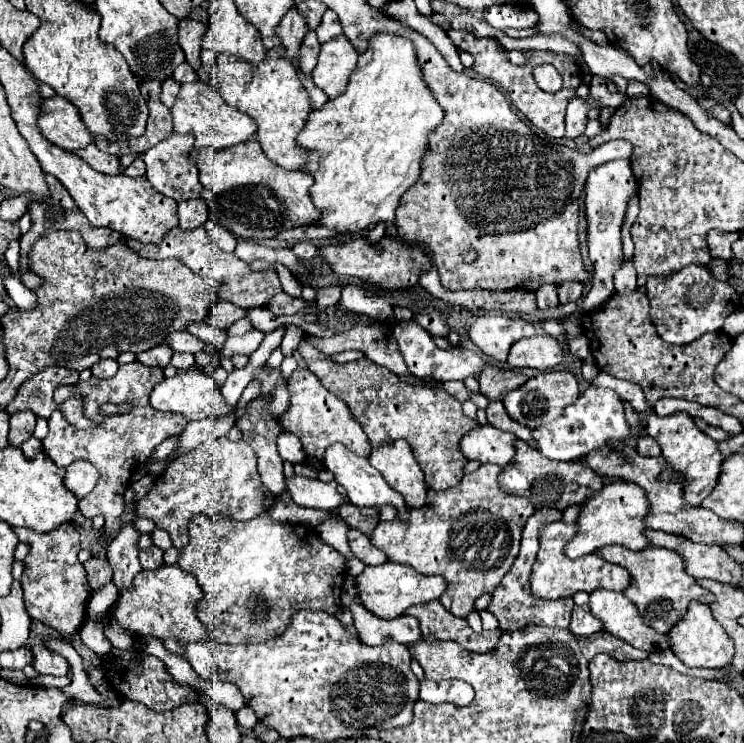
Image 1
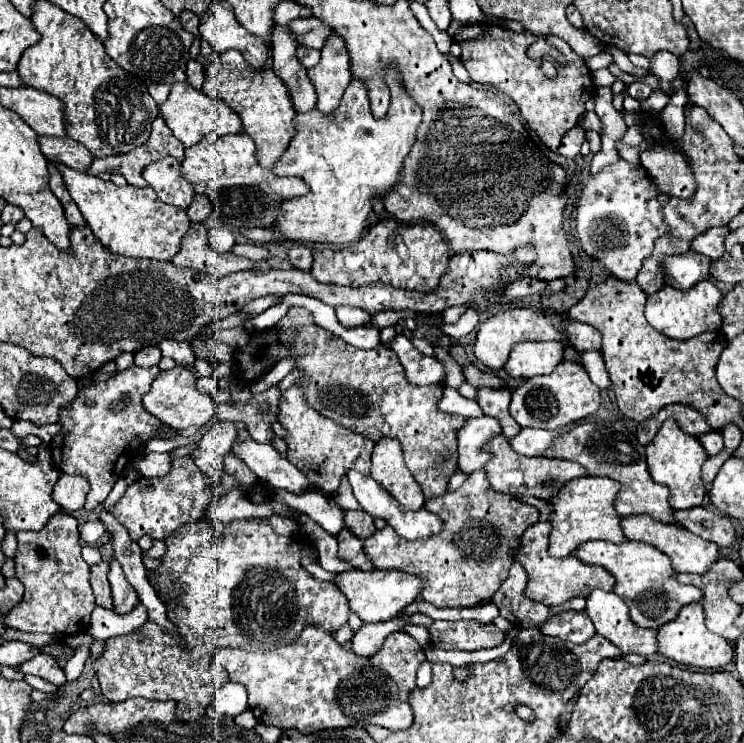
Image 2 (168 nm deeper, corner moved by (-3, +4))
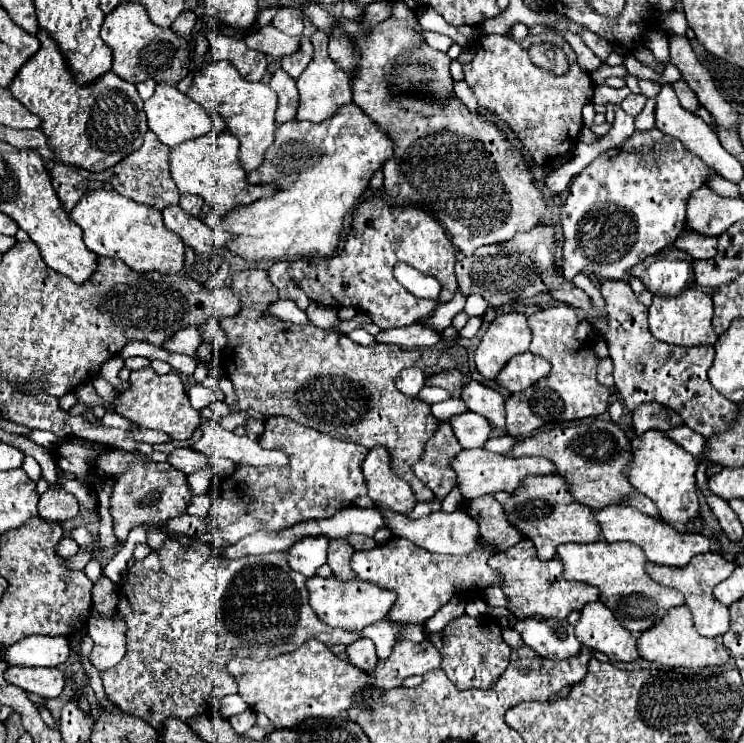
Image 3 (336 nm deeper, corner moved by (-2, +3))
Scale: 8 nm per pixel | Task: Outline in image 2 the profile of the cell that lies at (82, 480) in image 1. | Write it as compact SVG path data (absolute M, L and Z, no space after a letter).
M62 475L54 487L54 501L62 505L66 513L74 513L84 507L84 499L88 495L88 479L82 475Z

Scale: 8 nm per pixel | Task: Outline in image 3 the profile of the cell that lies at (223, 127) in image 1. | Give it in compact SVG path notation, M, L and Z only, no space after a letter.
M157 84L155 94L143 104L143 110L147 116L149 130L157 136L157 140L161 140L163 144L167 144L171 148L185 142L185 140L203 136L213 128L217 128L219 132L225 130L223 122L215 122L213 116L209 116L209 112L205 112L199 104L195 104L185 94L181 94L175 86L169 86L169 84Z

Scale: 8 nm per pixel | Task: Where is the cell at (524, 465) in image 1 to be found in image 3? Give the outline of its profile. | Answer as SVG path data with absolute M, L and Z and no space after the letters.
M475 448L475 450L461 450L453 460L451 460L451 468L457 476L455 486L461 490L461 496L467 500L473 500L477 496L485 496L485 494L495 494L495 492L513 492L519 482L529 476L529 474L553 474L553 462L549 462L547 458L509 458L503 454L495 454L495 452L487 452L483 448Z

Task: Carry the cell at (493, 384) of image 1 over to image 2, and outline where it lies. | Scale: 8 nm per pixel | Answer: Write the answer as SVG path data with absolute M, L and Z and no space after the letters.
M466 365L464 367L464 377L468 383L472 383L474 387L490 387L490 389L496 389L496 387L506 387L506 381L500 379L498 375L494 375L492 371L480 371L476 365Z

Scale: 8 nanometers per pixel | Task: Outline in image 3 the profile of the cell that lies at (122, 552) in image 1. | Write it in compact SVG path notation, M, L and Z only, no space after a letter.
M95 616L87 624L87 632L93 638L93 650L89 654L89 662L99 670L109 670L115 666L123 654L125 654L125 624L121 622L121 616L107 620L101 616Z

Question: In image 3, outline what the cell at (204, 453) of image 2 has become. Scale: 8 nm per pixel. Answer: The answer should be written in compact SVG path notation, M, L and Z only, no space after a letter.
M249 268L241 272L233 272L231 276L231 290L241 300L241 310L237 316L221 318L221 328L227 336L227 378L233 382L235 394L237 394L237 408L247 410L255 408L265 418L269 416L285 416L301 426L315 428L319 432L325 432L327 436L349 440L355 444L361 444L365 448L383 446L389 450L389 464L395 476L403 478L415 492L415 498L419 502L431 502L435 496L425 484L421 484L415 474L411 472L411 466L421 458L425 442L433 436L437 430L437 420L431 416L429 404L403 396L393 382L393 376L401 372L407 364L415 364L421 356L419 350L403 350L393 344L375 344L375 346L361 346L347 336L337 336L335 332L321 330L313 324L309 326L297 326L291 322L283 322L277 316L269 316L267 308L279 300L277 288L267 280L265 270Z

